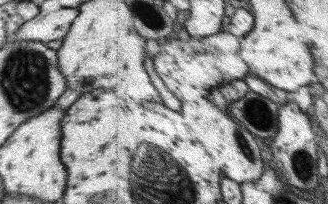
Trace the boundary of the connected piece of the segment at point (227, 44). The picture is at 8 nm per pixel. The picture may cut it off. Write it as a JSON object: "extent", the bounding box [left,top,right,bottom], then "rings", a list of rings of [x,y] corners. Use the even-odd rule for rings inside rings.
{"extent":[155,30,252,98],"rings":[[[226,30],[201,40],[190,38],[188,42],[184,42],[177,37],[166,40],[165,44],[161,46],[161,52],[155,57],[155,63],[160,76],[166,80],[170,90],[176,92],[176,96],[180,90],[180,98],[182,98],[182,88],[184,86],[192,88],[194,82],[196,82],[196,88],[200,88],[202,92],[208,94],[208,88],[212,90],[212,88],[223,86],[232,80],[245,79],[252,67],[241,52],[242,39],[240,36]],[[178,68],[180,68],[180,74],[178,74]]]}

